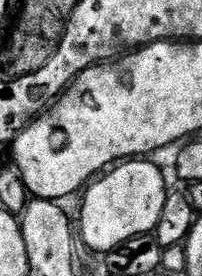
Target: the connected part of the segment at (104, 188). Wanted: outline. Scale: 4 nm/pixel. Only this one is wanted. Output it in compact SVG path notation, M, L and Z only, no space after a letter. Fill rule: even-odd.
M129 159L117 164L83 190L84 206L80 209L80 221L78 217L78 237L92 253L94 251L107 255L113 249L119 249L130 239L151 234L155 230L158 219L162 219L162 207L166 207L170 186L164 182L163 171L152 161L155 160Z

